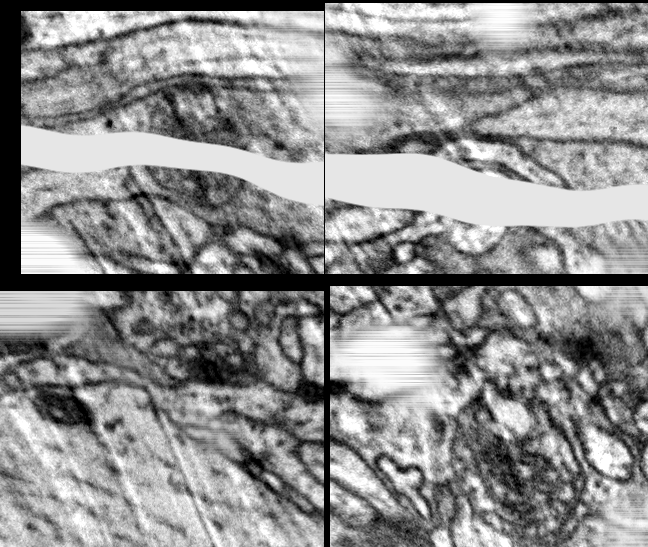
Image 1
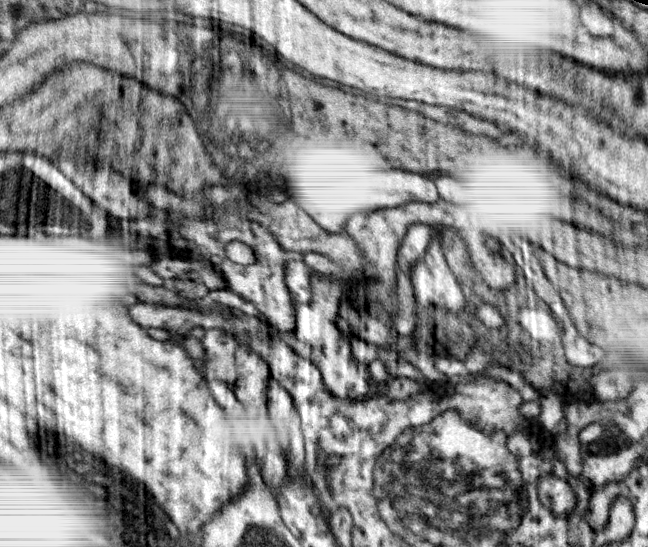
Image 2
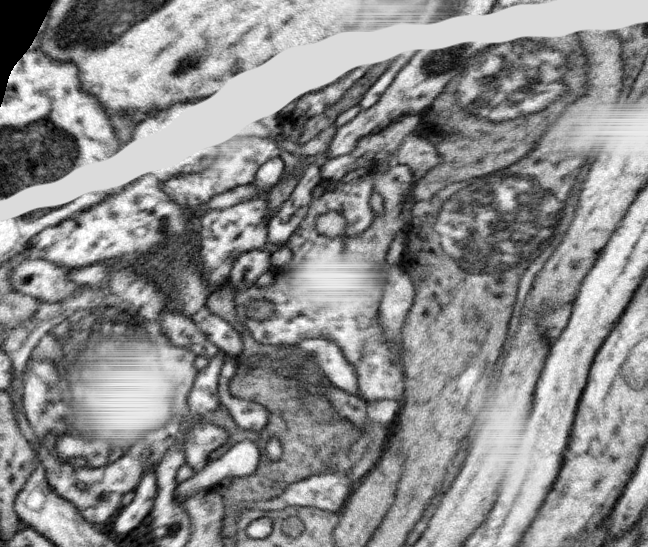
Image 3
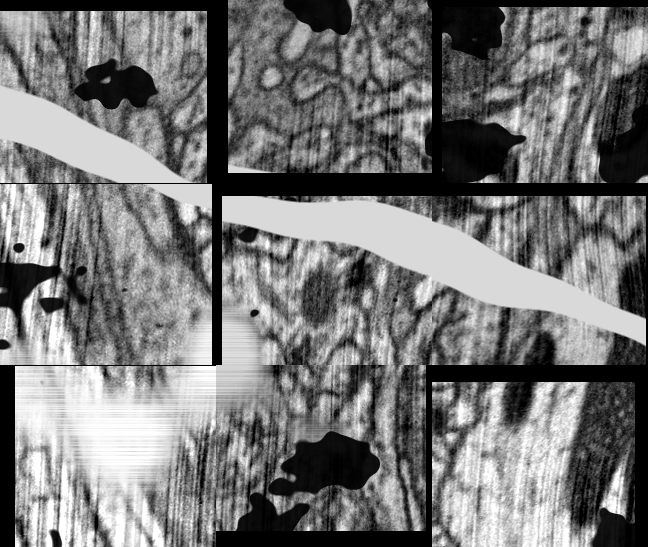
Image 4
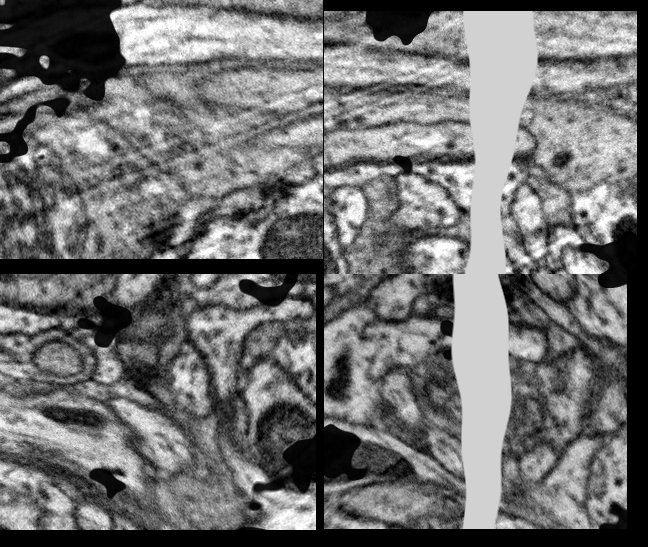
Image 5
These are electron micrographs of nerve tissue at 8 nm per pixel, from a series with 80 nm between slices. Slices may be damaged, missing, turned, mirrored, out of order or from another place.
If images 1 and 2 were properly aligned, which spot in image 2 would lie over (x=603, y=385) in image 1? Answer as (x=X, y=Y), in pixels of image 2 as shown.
(x=567, y=432)

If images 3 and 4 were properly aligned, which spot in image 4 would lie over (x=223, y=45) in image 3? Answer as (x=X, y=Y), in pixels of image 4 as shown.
(x=508, y=401)

